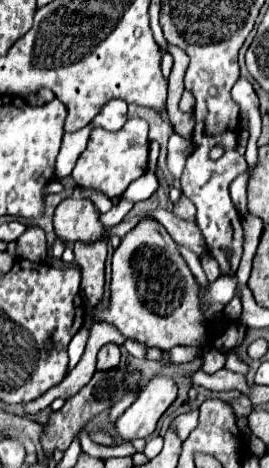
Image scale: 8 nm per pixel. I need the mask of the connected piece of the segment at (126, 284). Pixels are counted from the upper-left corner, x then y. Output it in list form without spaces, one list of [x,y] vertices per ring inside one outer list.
[[[141,218],[113,252],[111,304],[107,310],[93,310],[95,320],[109,322],[131,340],[159,350],[173,346],[205,346],[207,322],[199,310],[199,288],[187,262],[181,258],[175,240],[155,218]]]

